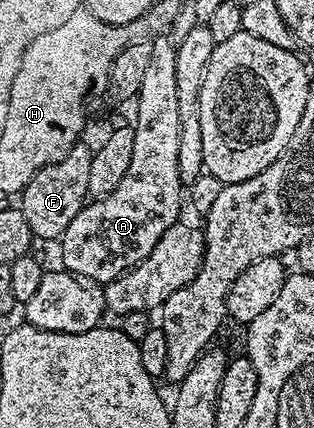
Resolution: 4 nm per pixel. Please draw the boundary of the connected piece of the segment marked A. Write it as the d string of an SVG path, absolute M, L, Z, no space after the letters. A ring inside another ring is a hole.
M155 37L151 39L150 60L144 77L142 88L138 88L134 105L136 105L136 122L132 126L134 132L134 153L130 160L130 168L126 176L122 176L118 188L110 192L110 196L89 201L70 220L66 232L58 240L60 246L59 265L77 278L85 279L93 284L107 284L131 270L150 252L154 252L154 244L162 240L166 228L181 221L180 189L182 183L178 172L178 144L182 136L182 116L178 116L178 84L176 82L176 43L171 37Z

